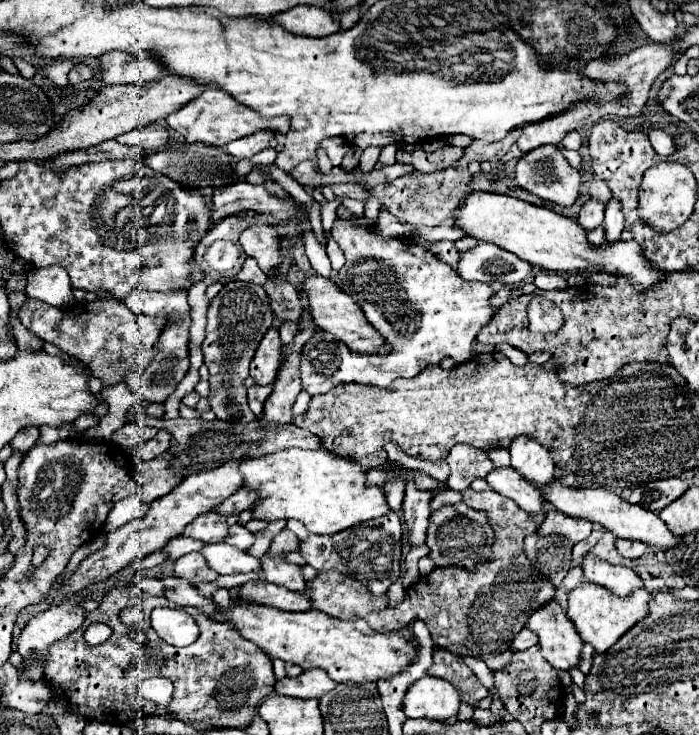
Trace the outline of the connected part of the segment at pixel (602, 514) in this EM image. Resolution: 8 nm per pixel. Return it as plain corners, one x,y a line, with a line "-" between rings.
552,479
552,483
548,487
542,487
542,497
550,505
554,505
554,509
558,509
560,513
598,523
622,539
636,539
636,541
640,539
642,543
656,545
656,547
674,547
682,541
682,537
672,537
672,533
668,533
668,527
656,513
646,511
640,505
632,505
632,503
620,499
616,493
602,489
602,487
600,489
586,489
586,487
578,487
578,485
566,487
558,479

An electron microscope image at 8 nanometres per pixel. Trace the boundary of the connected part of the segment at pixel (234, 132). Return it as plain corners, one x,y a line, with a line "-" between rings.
206,87
198,97
188,101
182,109
170,113
166,117
166,123
170,129
178,131
188,143
202,141
210,145
228,145
234,139
248,137
262,129
272,129
280,133
288,131
288,117
272,117
272,119
260,117
260,113
256,113
254,109
246,109
236,99
232,99
226,91
216,89
216,87

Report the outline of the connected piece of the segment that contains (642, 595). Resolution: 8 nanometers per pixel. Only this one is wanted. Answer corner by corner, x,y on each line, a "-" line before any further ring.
582,581
568,597
568,617
576,625
580,637
594,647
596,653
608,651
632,625
636,625
648,613
650,593
646,589
634,589
626,597
618,597
606,587
590,581

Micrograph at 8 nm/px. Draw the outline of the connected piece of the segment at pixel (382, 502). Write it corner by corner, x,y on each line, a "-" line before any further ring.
284,449
264,457
252,457
242,461
246,487
256,489
258,499
254,503
254,517
264,521
298,519
308,531
320,535
334,535
364,521
390,513
386,493
380,487
366,485
366,467
362,467
352,455
334,453
326,449
304,451

